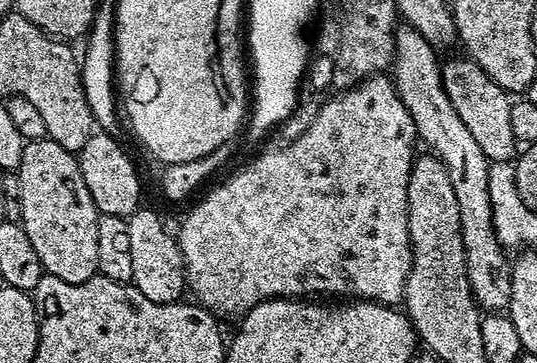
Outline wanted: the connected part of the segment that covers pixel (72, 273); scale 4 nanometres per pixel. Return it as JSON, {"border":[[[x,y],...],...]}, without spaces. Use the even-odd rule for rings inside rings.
{"border":[[[49,138],[29,141],[16,169],[16,179],[22,203],[21,226],[36,254],[40,254],[43,273],[69,284],[79,284],[96,275],[96,226],[100,208],[92,202],[88,186],[84,186],[77,155]]]}

